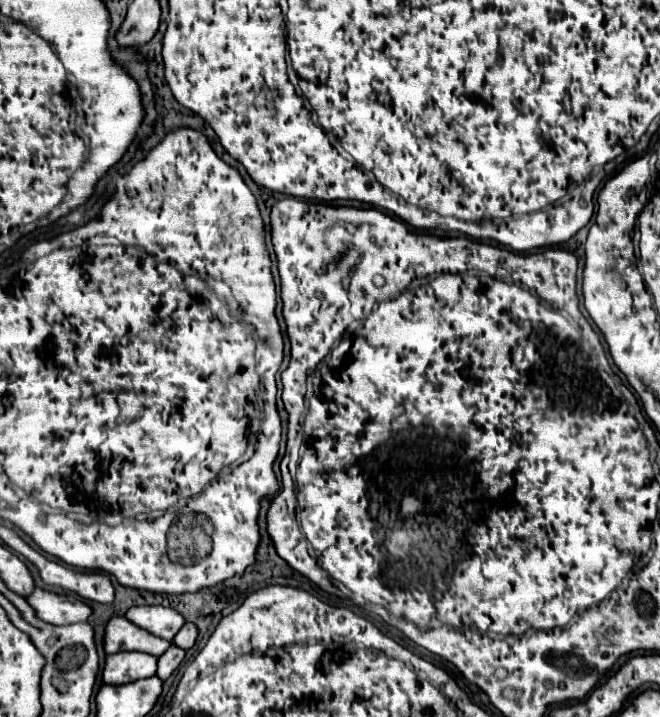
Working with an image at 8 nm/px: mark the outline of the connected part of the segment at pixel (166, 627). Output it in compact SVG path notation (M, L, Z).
M134 606L126 612L126 618L138 628L164 640L172 640L184 624L184 618L176 610L164 606Z

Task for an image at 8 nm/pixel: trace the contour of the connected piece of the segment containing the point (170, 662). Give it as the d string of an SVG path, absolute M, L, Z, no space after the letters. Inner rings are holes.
M170 646L170 648L160 656L156 676L158 676L160 680L166 680L166 678L180 666L182 658L184 658L184 650L182 650L182 648L174 648L174 646Z

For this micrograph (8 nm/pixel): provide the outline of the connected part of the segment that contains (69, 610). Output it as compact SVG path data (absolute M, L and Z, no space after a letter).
M36 588L30 596L26 596L26 600L34 608L36 618L54 626L86 622L92 612L84 600L78 600L78 596L54 594L40 588Z

